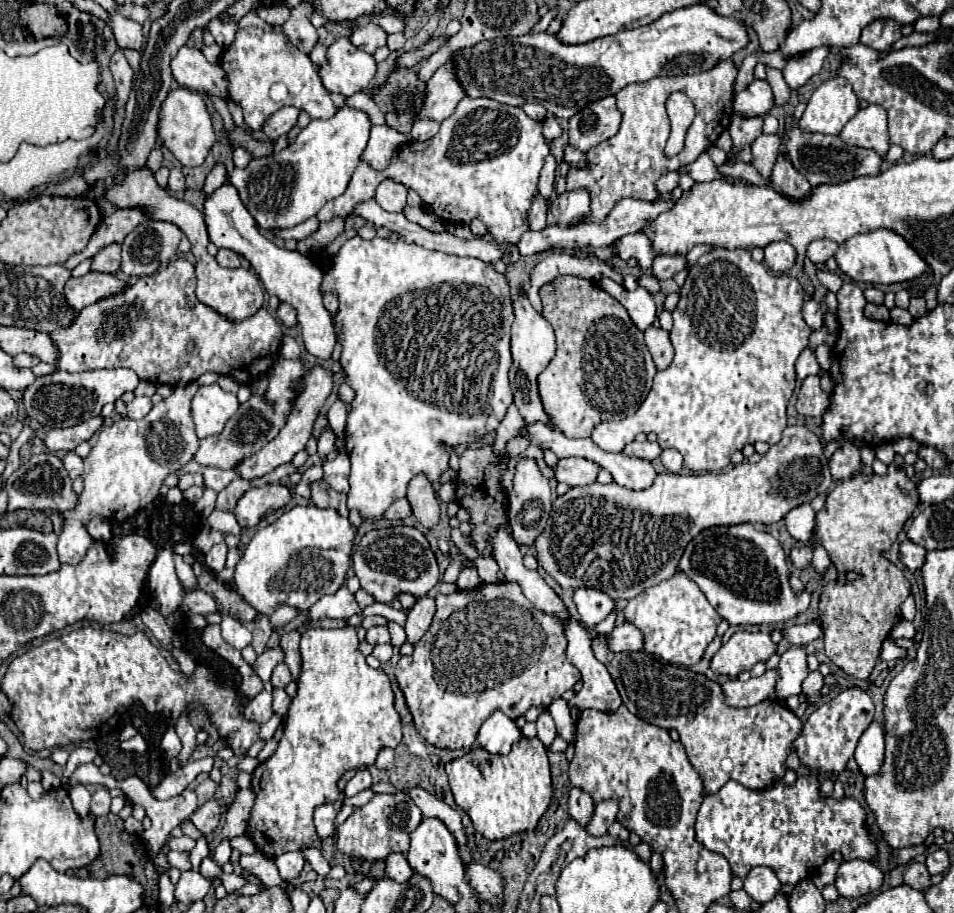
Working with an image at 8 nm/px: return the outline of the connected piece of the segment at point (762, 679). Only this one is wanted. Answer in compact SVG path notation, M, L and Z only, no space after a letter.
M767 670L763 676L751 678L747 682L729 680L723 684L727 704L737 706L737 708L745 708L745 706L755 706L763 700L775 700L777 680L779 680L777 670Z

